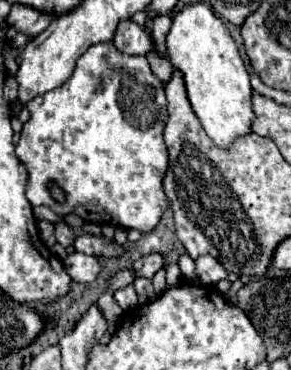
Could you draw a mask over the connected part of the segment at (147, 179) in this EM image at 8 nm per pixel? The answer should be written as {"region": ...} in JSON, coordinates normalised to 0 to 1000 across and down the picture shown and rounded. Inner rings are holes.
{"region":[[[381,114],[313,124],[258,178],[244,211],[203,238],[120,259],[93,276],[107,324],[72,351],[58,422],[100,459],[93,541],[107,557],[168,557],[189,578],[265,578],[292,600],[388,605],[436,622],[464,616],[491,632],[526,622],[581,546],[560,519],[560,481],[574,465],[574,400],[560,384],[560,346],[574,330],[574,270],[553,216],[526,205],[498,151],[443,151],[402,141]],[[189,486],[230,524],[230,546],[175,535],[162,497]]]}

